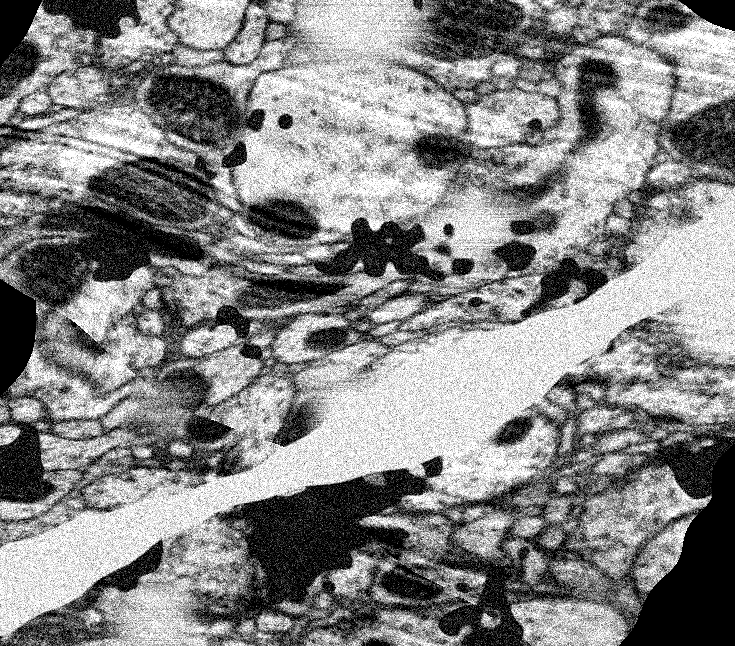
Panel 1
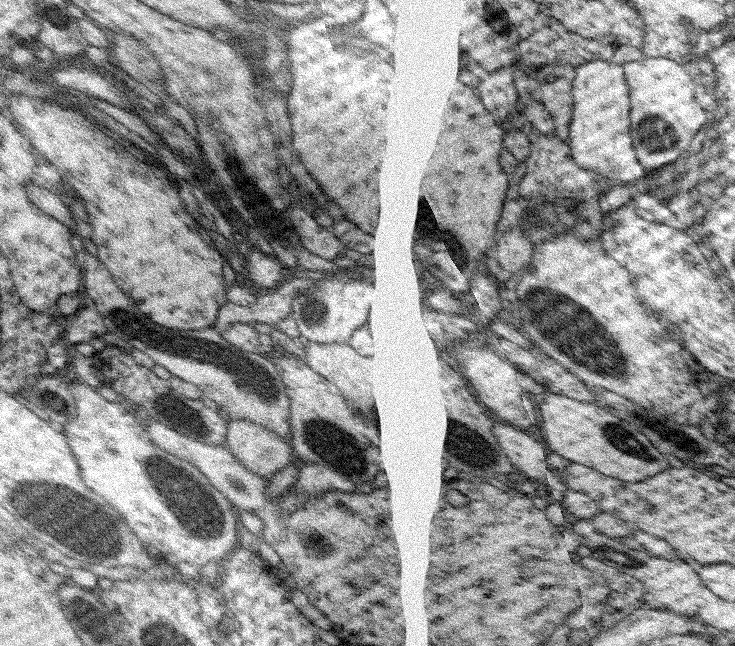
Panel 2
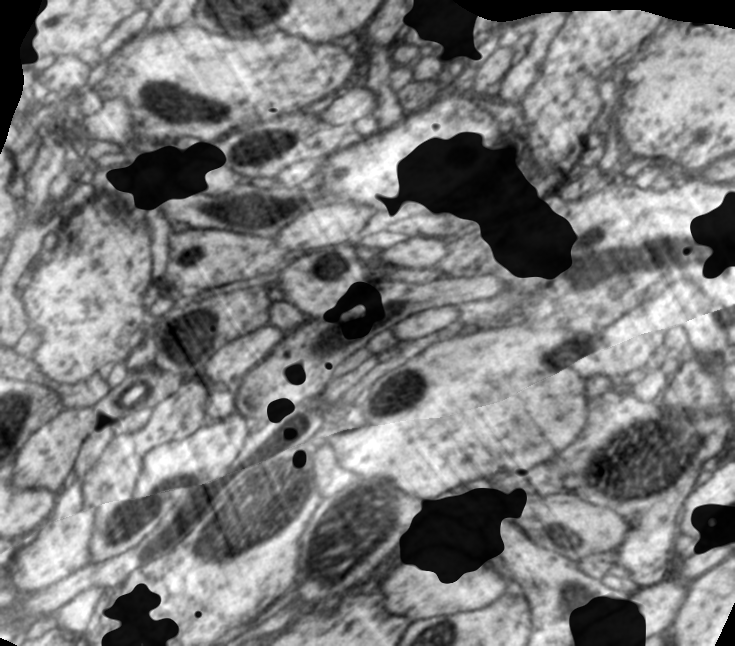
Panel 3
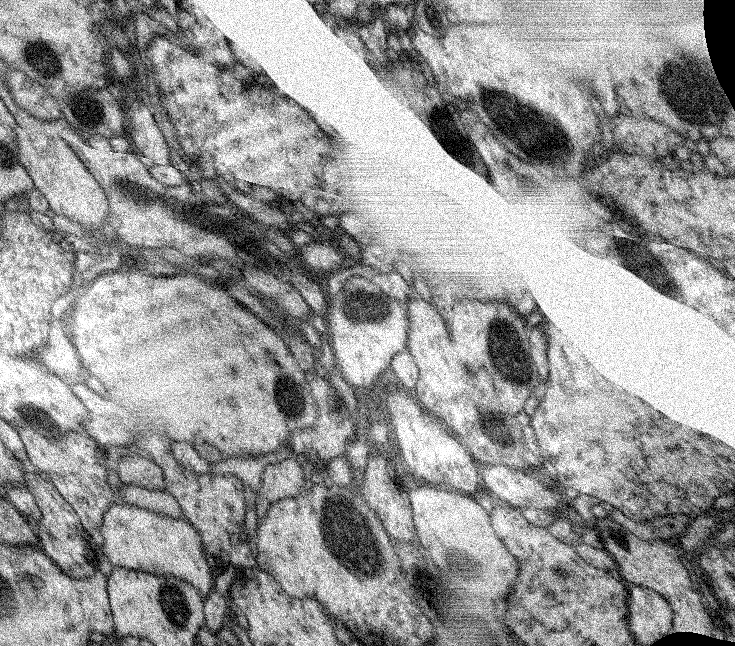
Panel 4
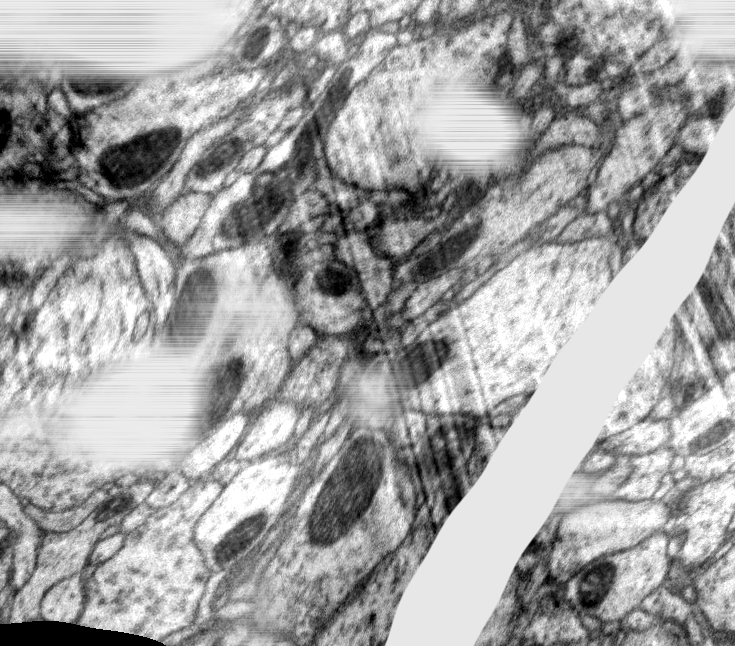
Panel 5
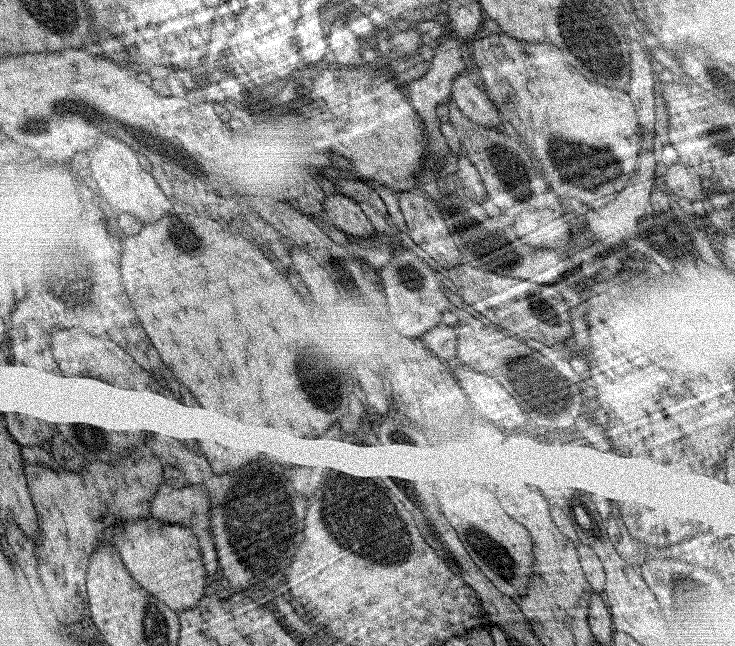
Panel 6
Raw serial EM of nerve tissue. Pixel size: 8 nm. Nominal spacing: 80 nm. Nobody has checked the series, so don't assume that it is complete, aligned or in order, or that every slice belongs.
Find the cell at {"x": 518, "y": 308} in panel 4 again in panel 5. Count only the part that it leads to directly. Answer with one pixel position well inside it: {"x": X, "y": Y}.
{"x": 178, "y": 222}

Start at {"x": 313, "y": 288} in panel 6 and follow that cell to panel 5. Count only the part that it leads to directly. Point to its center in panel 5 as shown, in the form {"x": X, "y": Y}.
{"x": 428, "y": 293}

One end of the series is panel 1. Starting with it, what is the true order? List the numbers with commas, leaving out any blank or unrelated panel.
1, 3, 6, 5, 2, 4

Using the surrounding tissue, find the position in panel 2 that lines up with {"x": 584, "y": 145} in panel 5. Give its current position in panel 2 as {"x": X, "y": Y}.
{"x": 163, "y": 43}

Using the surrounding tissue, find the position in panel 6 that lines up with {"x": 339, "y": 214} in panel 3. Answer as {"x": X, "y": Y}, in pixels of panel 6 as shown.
{"x": 430, "y": 218}

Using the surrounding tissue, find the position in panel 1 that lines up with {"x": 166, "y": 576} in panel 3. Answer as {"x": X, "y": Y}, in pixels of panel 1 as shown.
{"x": 58, "y": 190}

